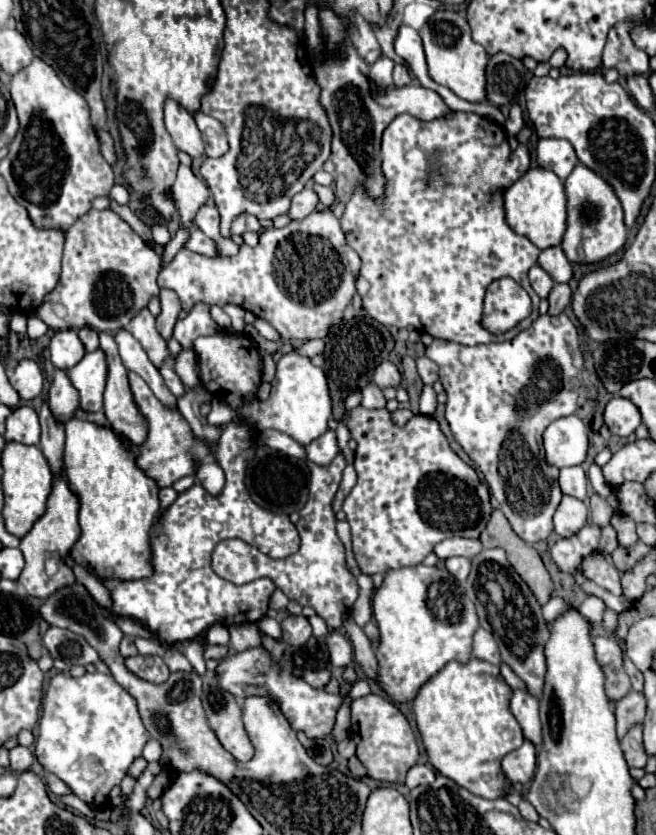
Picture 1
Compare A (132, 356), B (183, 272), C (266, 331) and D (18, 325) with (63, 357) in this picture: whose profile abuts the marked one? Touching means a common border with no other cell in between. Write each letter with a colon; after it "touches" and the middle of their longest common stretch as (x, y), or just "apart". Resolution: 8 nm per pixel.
A: apart
B: apart
C: apart
D: apart

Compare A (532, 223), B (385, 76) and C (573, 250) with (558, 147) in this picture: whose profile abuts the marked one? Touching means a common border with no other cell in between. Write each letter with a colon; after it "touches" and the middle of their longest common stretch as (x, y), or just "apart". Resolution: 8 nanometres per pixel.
A: touches (550, 170)
B: apart
C: touches (570, 172)

